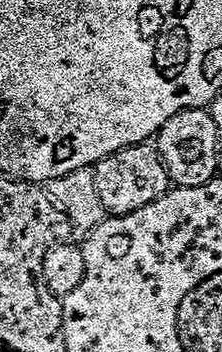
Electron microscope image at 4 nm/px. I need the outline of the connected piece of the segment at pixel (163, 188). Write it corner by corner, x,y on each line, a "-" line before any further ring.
150,142
138,143
135,147
118,151
116,155
96,163
94,168
95,187
103,202
103,210
112,216
137,213
137,209
153,205
153,201
166,195
173,187
171,174
167,172
163,158
159,156
158,146

